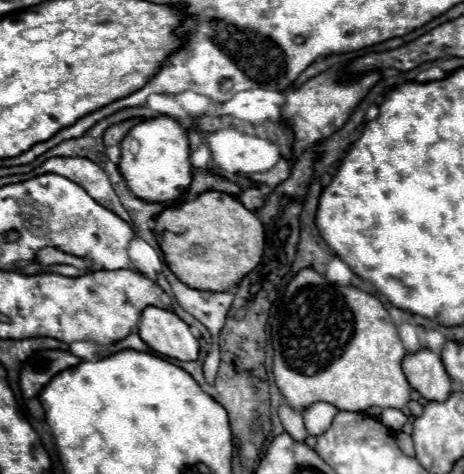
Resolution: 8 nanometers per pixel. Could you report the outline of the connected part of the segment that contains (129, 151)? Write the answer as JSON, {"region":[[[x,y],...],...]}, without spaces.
{"region":[[[158,115],[152,119],[144,119],[134,125],[126,137],[120,141],[122,159],[120,173],[126,179],[130,191],[144,201],[174,201],[182,191],[188,189],[192,181],[192,165],[190,165],[190,141],[188,131],[168,115]]]}

